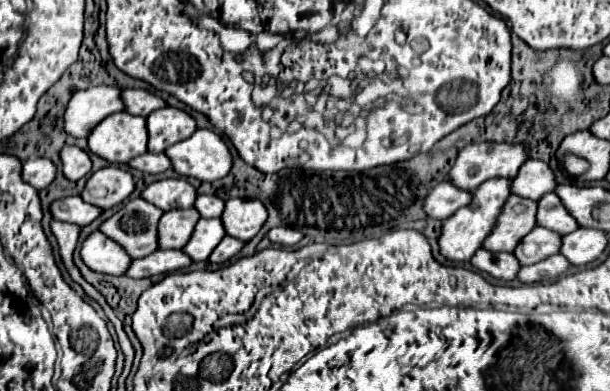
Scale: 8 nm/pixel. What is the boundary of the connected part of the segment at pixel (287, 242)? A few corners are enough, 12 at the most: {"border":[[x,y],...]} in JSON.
{"border":[[273,228],[267,238],[273,244],[293,246],[303,234],[291,228]]}

